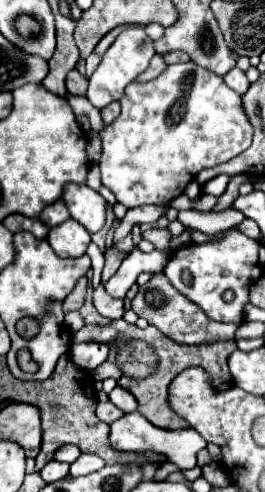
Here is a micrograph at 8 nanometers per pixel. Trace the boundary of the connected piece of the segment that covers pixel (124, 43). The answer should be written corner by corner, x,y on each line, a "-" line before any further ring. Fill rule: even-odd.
129,26
125,28
117,40
113,42
113,46
105,52
99,68
93,72
93,76
89,78
89,90
87,90
87,100
97,108
103,110
107,104
121,100
125,88
129,82
133,82
147,66
149,60
153,58
155,48
153,48
153,40
145,34
143,26

